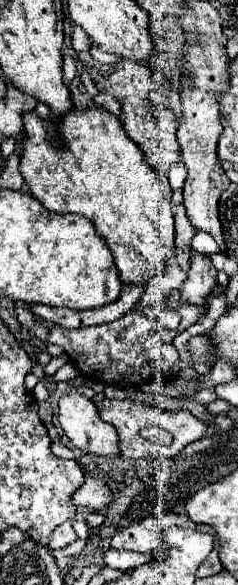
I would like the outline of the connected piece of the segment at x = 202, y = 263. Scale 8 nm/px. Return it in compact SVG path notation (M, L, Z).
M191 252L191 270L183 286L179 288L179 300L199 306L207 304L207 296L217 284L217 268L205 254Z

